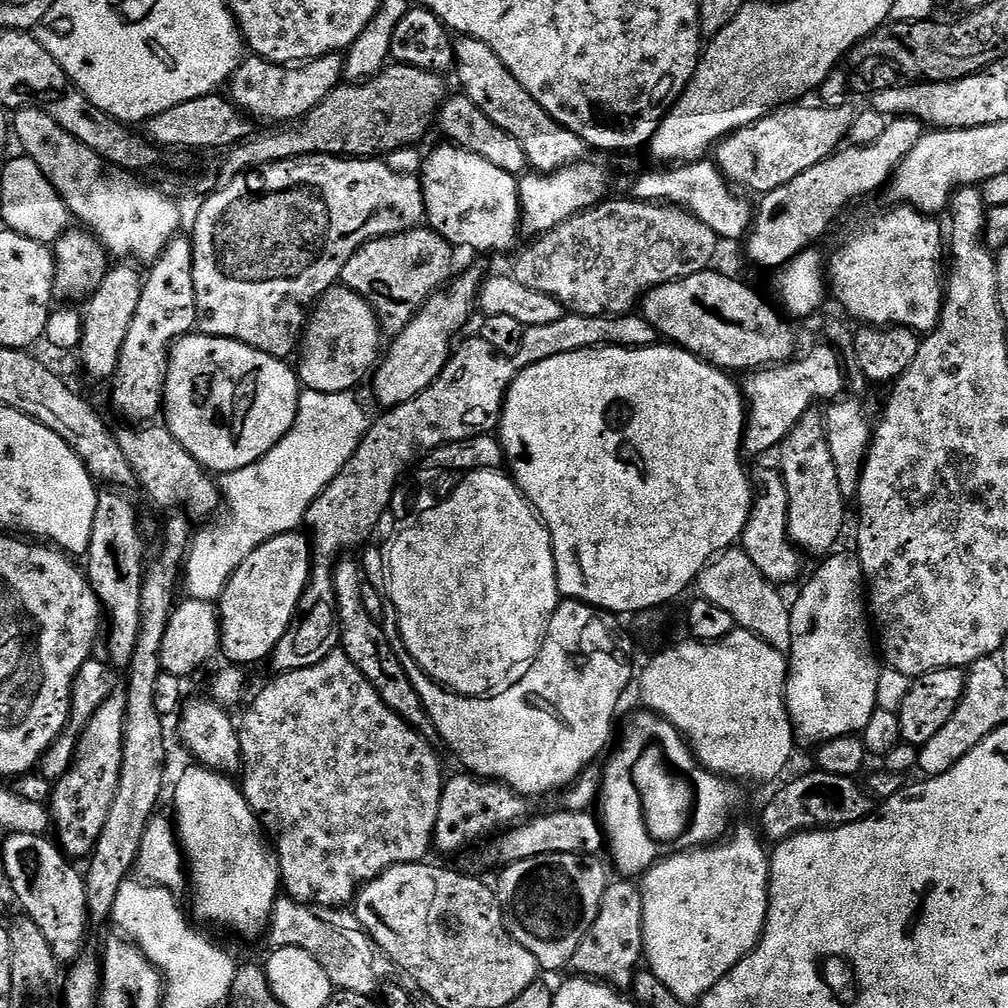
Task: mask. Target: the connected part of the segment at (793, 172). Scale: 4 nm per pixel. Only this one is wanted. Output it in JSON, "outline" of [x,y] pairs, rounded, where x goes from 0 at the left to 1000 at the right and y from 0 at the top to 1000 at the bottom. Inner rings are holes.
{"outline":[[[844,102],[830,108],[816,105],[790,106],[794,105],[775,105],[763,111],[752,121],[739,127],[733,127],[731,131],[725,131],[723,135],[718,136],[713,143],[709,144],[708,162],[727,188],[737,188],[739,191],[751,190],[751,195],[756,196],[762,190],[772,188],[772,185],[780,185],[784,181],[788,181],[788,177],[792,177],[792,173],[800,173],[800,169],[804,169],[804,165],[812,165],[812,161],[815,161],[820,155],[830,154],[832,147],[829,146],[841,139],[841,130],[847,121],[850,108]]]}

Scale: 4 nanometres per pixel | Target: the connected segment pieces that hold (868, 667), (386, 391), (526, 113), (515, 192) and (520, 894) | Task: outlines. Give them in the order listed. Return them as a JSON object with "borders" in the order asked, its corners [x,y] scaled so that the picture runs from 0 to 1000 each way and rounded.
{"borders":[[[[822,551],[814,559],[818,560],[795,585],[790,599],[788,595],[785,600],[786,645],[781,652],[782,676],[778,682],[778,699],[781,700],[782,710],[786,714],[786,725],[795,735],[818,736],[831,733],[835,728],[852,727],[859,711],[870,703],[869,689],[875,659],[867,646],[867,627],[859,606],[857,566],[848,551],[829,551]]],[[[460,270],[454,274],[443,283],[442,288],[432,290],[418,304],[412,315],[388,338],[389,342],[386,345],[384,342],[368,374],[369,389],[378,401],[378,406],[394,405],[407,399],[419,391],[419,387],[427,384],[444,362],[444,355],[450,348],[450,338],[453,336],[452,328],[463,319],[468,306],[470,310],[473,305],[478,281],[478,274],[472,270]]],[[[456,36],[451,41],[450,47],[452,50],[450,75],[456,78],[455,90],[464,95],[466,101],[470,101],[470,105],[474,105],[474,109],[478,109],[478,113],[482,113],[482,117],[486,117],[486,121],[490,121],[490,125],[494,125],[494,129],[500,129],[502,133],[506,133],[506,137],[510,137],[514,141],[514,145],[518,147],[524,158],[525,168],[536,173],[543,173],[552,171],[555,167],[563,167],[564,163],[576,162],[580,158],[579,140],[574,139],[565,129],[558,126],[550,117],[546,117],[546,113],[542,113],[542,109],[538,109],[538,105],[534,105],[534,101],[530,101],[530,97],[526,97],[526,93],[522,93],[522,89],[516,84],[514,77],[510,77],[510,73],[506,73],[506,69],[502,69],[498,58],[494,58],[494,54],[490,54],[490,50],[486,50],[486,46],[482,46],[482,42],[474,42],[465,36]]],[[[440,141],[438,144],[422,157],[421,168],[415,171],[421,189],[424,225],[453,247],[502,249],[516,221],[516,185],[513,176],[494,169],[494,165],[450,142]]],[[[538,847],[534,851],[526,851],[525,853],[515,853],[509,857],[503,858],[499,862],[500,865],[496,869],[496,874],[490,877],[492,893],[496,896],[496,902],[500,908],[500,917],[504,920],[504,925],[509,932],[522,940],[533,951],[535,959],[542,965],[552,964],[555,960],[563,961],[569,950],[569,942],[573,942],[573,935],[577,935],[577,931],[581,931],[581,923],[585,923],[585,919],[589,919],[589,911],[593,911],[593,899],[597,899],[597,887],[603,882],[605,876],[605,868],[599,862],[598,852],[589,849],[570,849],[569,847]]]]}

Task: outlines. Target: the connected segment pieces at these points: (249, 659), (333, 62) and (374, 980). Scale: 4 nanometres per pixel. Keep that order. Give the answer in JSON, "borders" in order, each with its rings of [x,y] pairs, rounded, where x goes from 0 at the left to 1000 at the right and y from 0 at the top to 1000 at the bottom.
{"borders":[[[[297,527],[285,528],[279,532],[268,534],[260,542],[256,542],[236,562],[236,565],[228,573],[216,596],[216,610],[218,613],[218,647],[225,658],[230,661],[254,659],[257,655],[265,656],[276,637],[290,622],[298,606],[298,595],[306,580],[306,570],[310,568],[310,546],[305,531]]],[[[328,52],[323,56],[317,56],[314,60],[304,60],[297,63],[273,63],[262,60],[259,56],[250,54],[238,61],[234,66],[224,91],[231,103],[243,116],[251,115],[254,119],[267,119],[267,124],[282,125],[287,121],[297,121],[306,112],[313,109],[318,101],[324,97],[331,88],[337,86],[341,79],[341,56],[337,52]]],[[[278,891],[274,894],[274,902],[270,904],[268,914],[268,926],[270,925],[271,941],[282,939],[299,939],[306,943],[319,956],[323,966],[327,968],[327,974],[333,982],[338,984],[350,984],[360,988],[369,988],[372,980],[378,979],[377,968],[373,965],[373,948],[375,941],[353,911],[352,904],[338,903],[335,901],[320,901],[314,897],[298,897],[289,891]]]]}

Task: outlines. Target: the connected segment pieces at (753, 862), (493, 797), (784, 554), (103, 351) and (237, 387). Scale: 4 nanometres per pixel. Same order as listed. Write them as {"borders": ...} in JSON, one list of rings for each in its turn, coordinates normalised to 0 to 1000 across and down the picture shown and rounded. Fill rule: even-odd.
{"borders":[[[[734,821],[727,833],[662,849],[637,870],[637,931],[642,959],[681,998],[687,998],[750,940],[762,910],[763,846],[755,830]]],[[[471,768],[445,769],[440,775],[440,787],[435,800],[432,844],[456,845],[475,833],[483,834],[493,827],[517,816],[525,809],[521,791],[509,782],[491,774],[482,774]]],[[[769,463],[754,464],[748,468],[748,491],[746,505],[738,523],[736,543],[752,562],[752,565],[765,579],[777,581],[782,579],[794,567],[795,549],[789,540],[782,535],[782,491],[778,481],[778,473]]],[[[119,260],[108,265],[101,276],[97,288],[86,295],[87,307],[82,307],[82,331],[79,336],[77,352],[83,365],[95,377],[110,378],[117,367],[117,351],[121,351],[121,339],[125,339],[125,327],[133,319],[137,308],[137,296],[141,296],[144,275],[140,267],[131,260]]],[[[201,331],[180,333],[167,350],[162,420],[176,438],[207,469],[225,470],[256,458],[290,426],[300,382],[285,356],[260,351],[235,337]]]]}

